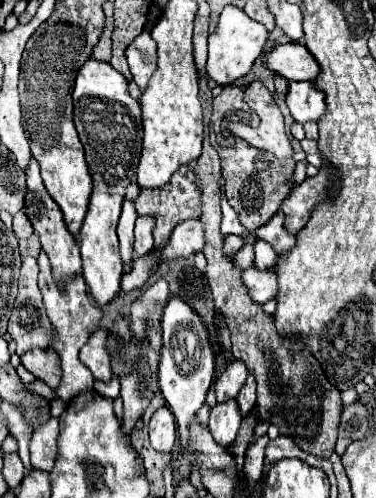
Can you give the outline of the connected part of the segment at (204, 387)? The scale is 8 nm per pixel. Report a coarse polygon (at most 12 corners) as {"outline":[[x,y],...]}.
{"outline":[[180,298],[162,314],[158,386],[180,442],[206,400],[214,354]]}

